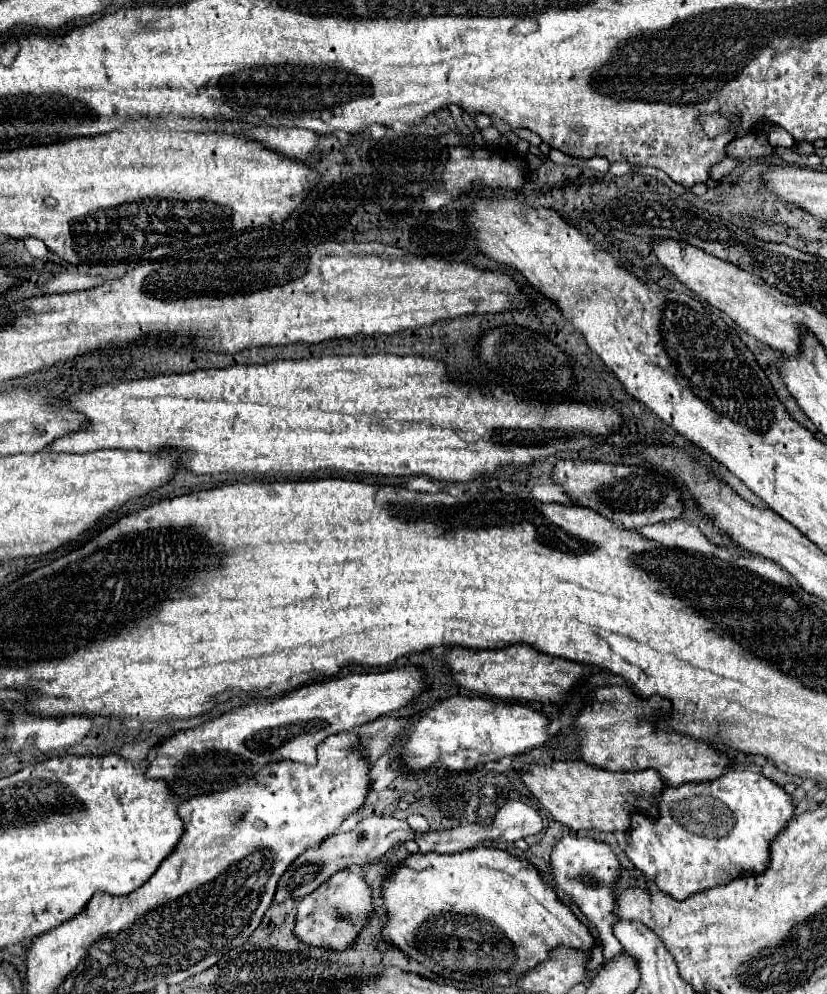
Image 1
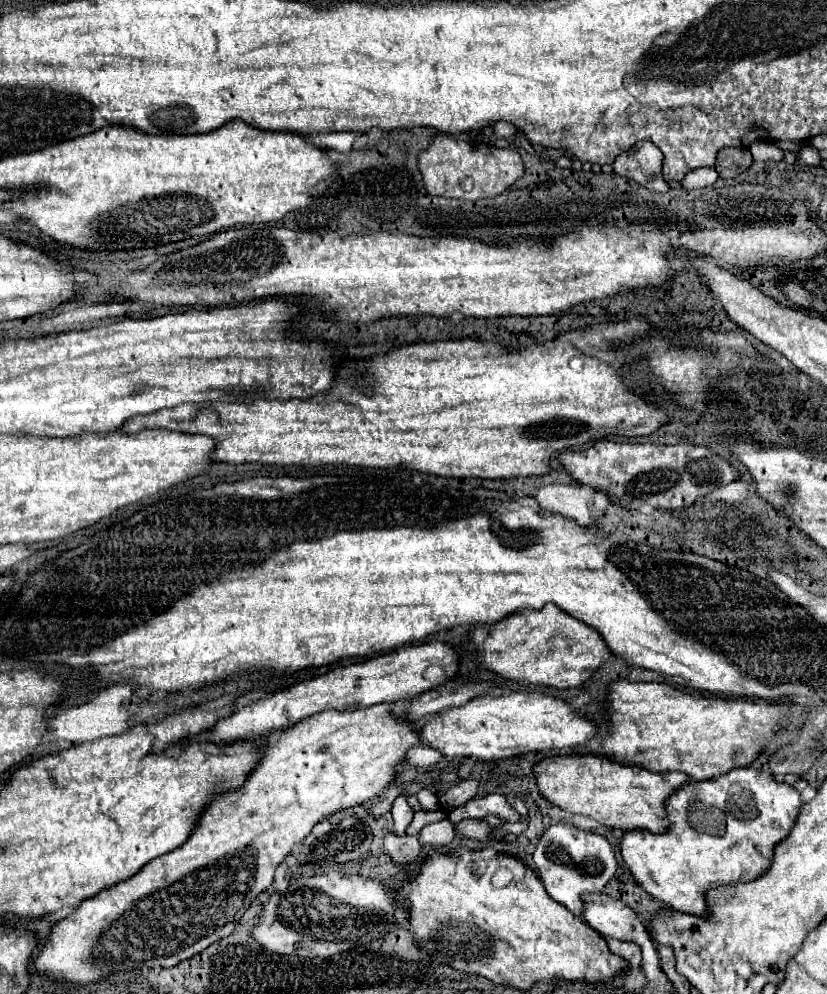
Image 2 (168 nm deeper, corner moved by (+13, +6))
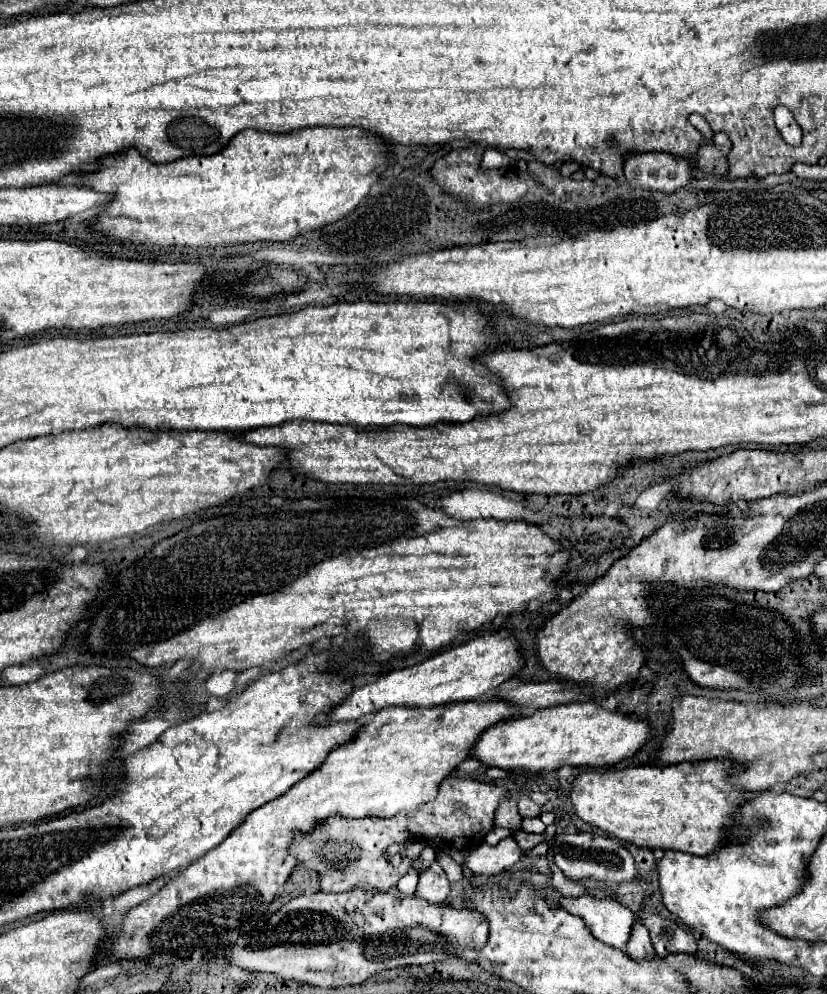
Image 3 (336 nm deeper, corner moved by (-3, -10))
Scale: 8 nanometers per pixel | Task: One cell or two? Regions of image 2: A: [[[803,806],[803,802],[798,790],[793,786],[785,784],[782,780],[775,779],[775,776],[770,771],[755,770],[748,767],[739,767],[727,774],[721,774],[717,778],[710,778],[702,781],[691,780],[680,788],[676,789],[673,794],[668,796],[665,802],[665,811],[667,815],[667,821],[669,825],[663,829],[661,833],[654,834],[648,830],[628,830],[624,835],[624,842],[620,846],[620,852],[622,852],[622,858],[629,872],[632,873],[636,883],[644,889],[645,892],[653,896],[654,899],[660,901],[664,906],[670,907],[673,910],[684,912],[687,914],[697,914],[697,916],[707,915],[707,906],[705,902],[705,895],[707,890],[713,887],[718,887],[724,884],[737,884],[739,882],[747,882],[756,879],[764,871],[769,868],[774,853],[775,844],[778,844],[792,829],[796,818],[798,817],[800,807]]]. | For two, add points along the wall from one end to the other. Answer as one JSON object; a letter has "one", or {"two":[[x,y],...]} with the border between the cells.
{"A":"one"}

